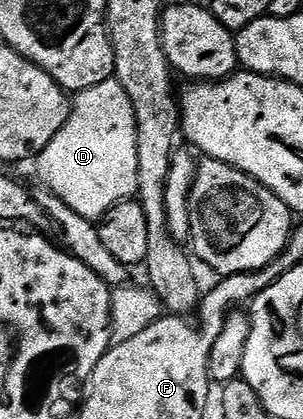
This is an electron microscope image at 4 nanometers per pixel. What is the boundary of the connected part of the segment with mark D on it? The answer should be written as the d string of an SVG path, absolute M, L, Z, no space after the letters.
M116 79L73 94L70 114L52 143L36 158L43 186L60 195L72 211L98 223L103 215L138 191L136 115L128 91Z

